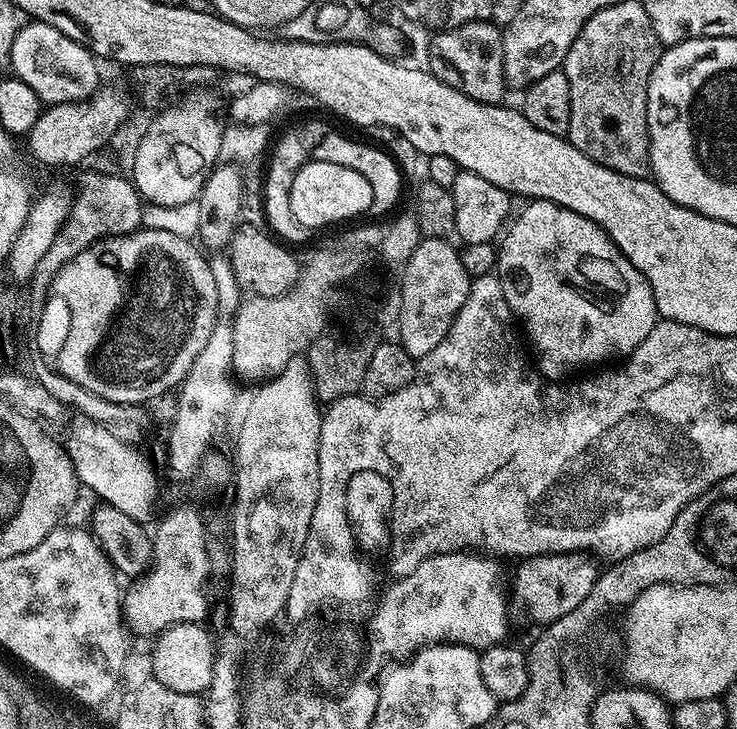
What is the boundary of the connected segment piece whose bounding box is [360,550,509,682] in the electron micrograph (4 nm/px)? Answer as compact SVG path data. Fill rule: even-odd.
M465 550L463 552L447 552L441 556L431 556L416 567L410 574L393 579L392 585L387 585L387 599L382 601L382 606L372 615L372 621L368 625L367 630L367 653L366 659L363 664L366 666L366 670L360 670L360 672L370 672L370 682L376 682L381 679L382 673L393 663L393 661L400 662L405 658L411 657L412 652L409 648L406 648L406 636L404 636L404 620L406 616L420 616L420 640L425 646L430 644L438 644L444 641L451 641L453 644L464 644L467 648L474 648L477 650L483 650L486 648L493 648L495 644L503 644L509 639L508 637L508 596L504 593L504 572L500 569L501 561L493 558L488 554L481 554L476 550ZM384 608L398 608L396 614L390 614L390 610L384 610Z

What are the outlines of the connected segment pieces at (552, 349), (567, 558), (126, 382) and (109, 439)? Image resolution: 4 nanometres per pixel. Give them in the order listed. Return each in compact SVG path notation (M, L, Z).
M532 200L525 204L528 205L520 213L517 211L507 225L496 253L495 275L500 277L502 294L506 294L506 302L510 302L513 317L520 322L525 320L522 328L526 336L528 331L529 338L556 360L603 365L615 361L612 360L615 356L627 358L658 322L654 294L646 278L590 218L549 200Z
M587 551L583 552L555 552L554 554L546 554L545 556L530 556L519 561L520 566L516 570L516 594L520 598L521 602L528 606L529 612L536 620L541 620L541 625L547 626L552 621L562 618L562 614L570 614L570 610L575 610L581 602L586 598L586 594L590 594L590 590L594 590L594 582L600 576L601 569L596 568L596 564L591 560Z
M141 226L137 229L136 233L140 235L140 250L130 248L132 242L130 242L128 235L108 238L108 250L106 250L104 258L100 260L100 266L104 268L104 274L106 274L104 280L118 278L118 284L120 284L120 304L112 312L112 316L108 320L108 326L106 326L100 342L90 352L88 366L90 366L90 374L92 374L94 382L106 382L106 384L110 384L114 388L120 388L122 394L126 394L126 405L142 406L147 400L156 400L163 392L168 392L171 388L172 391L179 389L180 385L184 383L190 366L194 366L194 358L198 358L198 354L202 354L202 346L206 346L206 338L210 338L210 334L218 323L218 290L214 286L214 274L212 273L209 257L207 255L204 257L203 254L205 255L205 253L195 243L192 245L186 237L179 236L176 232L167 232L164 228Z
M82 415L75 417L72 437L66 440L68 456L76 466L79 483L84 484L105 505L122 510L130 518L147 521L152 512L152 495L156 492L156 476L140 452L131 448L131 443L111 433L106 426L95 424Z

